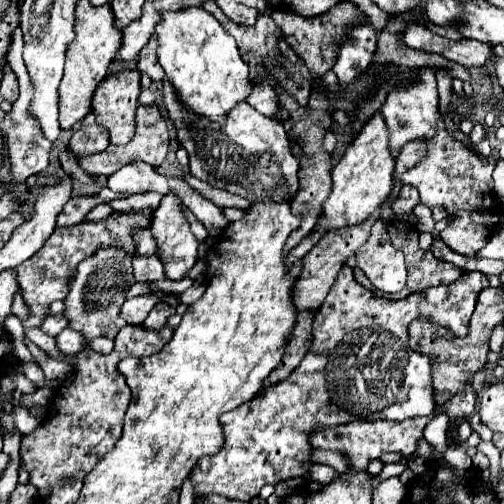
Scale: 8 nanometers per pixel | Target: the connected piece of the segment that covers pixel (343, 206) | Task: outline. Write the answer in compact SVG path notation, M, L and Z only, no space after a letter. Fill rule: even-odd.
M375 113L369 123L361 129L361 133L355 137L355 141L347 147L341 161L333 167L333 187L329 197L323 203L319 223L313 227L313 231L337 231L345 227L353 227L369 215L373 215L373 209L377 209L393 191L395 179L393 179L395 161L389 153L387 145L387 127L379 113Z

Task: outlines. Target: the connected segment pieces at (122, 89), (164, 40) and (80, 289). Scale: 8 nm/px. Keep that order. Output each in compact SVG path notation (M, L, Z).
M119 71L97 87L93 113L97 115L97 123L109 131L113 145L125 145L133 139L139 93L139 71Z
M203 7L165 11L155 33L159 37L157 61L165 69L179 103L211 123L225 123L233 105L251 93L249 67L243 63L235 39Z
M101 249L93 257L87 257L79 263L77 275L71 283L71 291L65 299L65 315L69 317L69 329L79 331L87 343L95 337L115 339L117 331L125 327L125 319L121 319L119 309L125 303L125 291L133 285L133 267L131 255L125 255L121 249Z

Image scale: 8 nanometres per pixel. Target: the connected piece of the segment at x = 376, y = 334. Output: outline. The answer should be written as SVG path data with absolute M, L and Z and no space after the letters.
M343 267L325 299L325 303L321 305L319 313L315 315L315 333L313 333L313 343L311 343L311 349L307 351L307 355L303 357L301 365L287 377L283 379L281 383L269 387L263 395L257 395L255 399L251 399L249 403L241 405L239 409L235 411L229 411L225 415L221 415L221 427L223 427L223 435L225 435L225 443L221 447L221 451L217 455L211 455L211 457L201 457L197 467L193 469L191 473L191 483L193 483L193 489L195 489L195 501L205 497L205 495L223 495L227 499L235 499L235 501L251 501L255 495L259 495L259 489L267 483L279 483L279 481L285 481L285 479L293 479L293 477L303 477L307 475L307 471L311 469L311 453L313 453L313 447L307 443L307 435L311 435L317 427L331 427L331 425L341 425L341 423L353 423L355 419L365 419L365 421L373 421L373 419L387 419L387 421L405 421L405 419L411 419L411 417L419 417L419 415L431 415L433 409L435 409L435 401L433 401L433 389L431 389L431 361L427 355L421 355L417 351L413 351L407 341L409 341L409 325L411 321L423 317L423 319L429 319L433 317L437 321L437 325L441 325L441 321L445 317L451 317L451 327L455 325L457 327L457 337L465 337L467 335L467 327L469 327L469 319L473 315L473 309L475 309L475 303L477 303L477 295L489 287L489 281L483 273L479 271L471 271L471 273L463 273L455 283L451 285L439 285L439 287L431 287L431 289L425 289L425 291L419 291L419 293L413 293L401 301L391 301L391 299L383 299L383 297L377 297L373 295L373 291L365 289L361 283L355 281L353 277L353 271L351 267Z

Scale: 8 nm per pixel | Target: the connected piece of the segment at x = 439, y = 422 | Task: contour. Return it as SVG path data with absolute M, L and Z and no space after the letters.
M444 413L432 419L423 431L426 441L432 446L433 450L445 453L449 446L446 442L446 431L449 427L449 419Z

